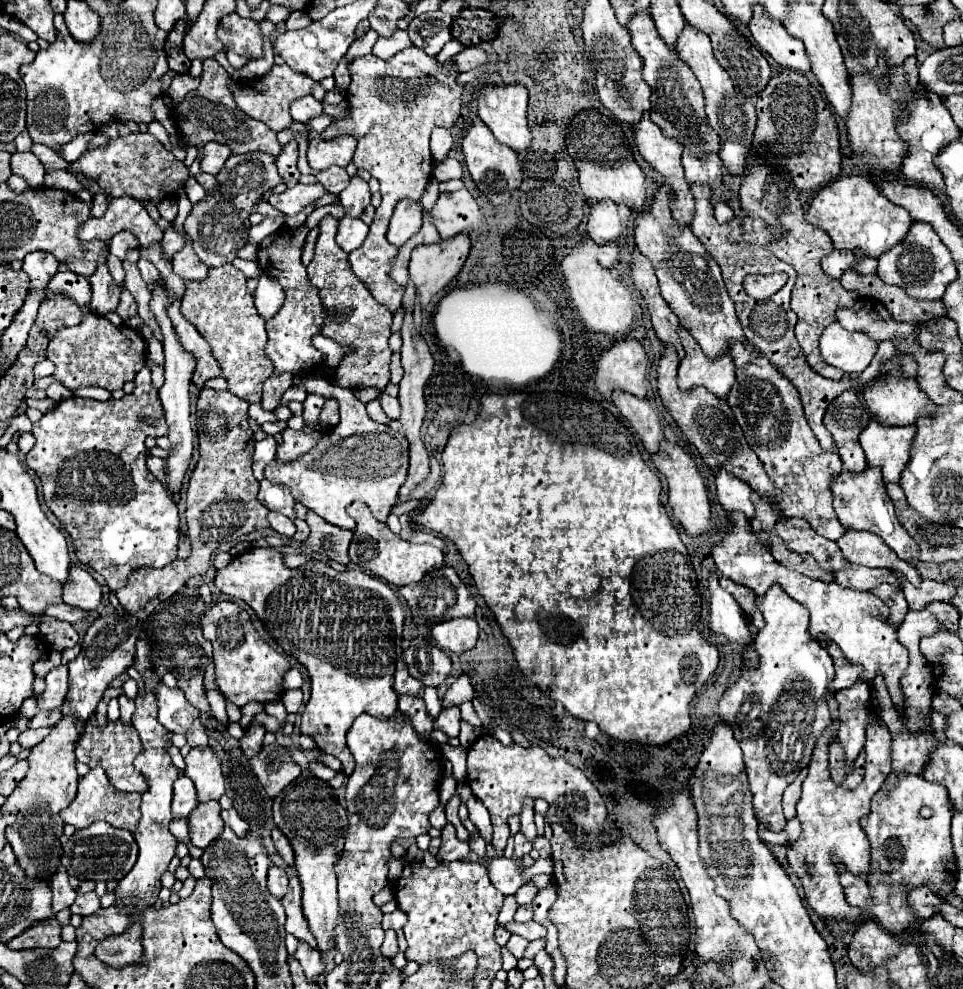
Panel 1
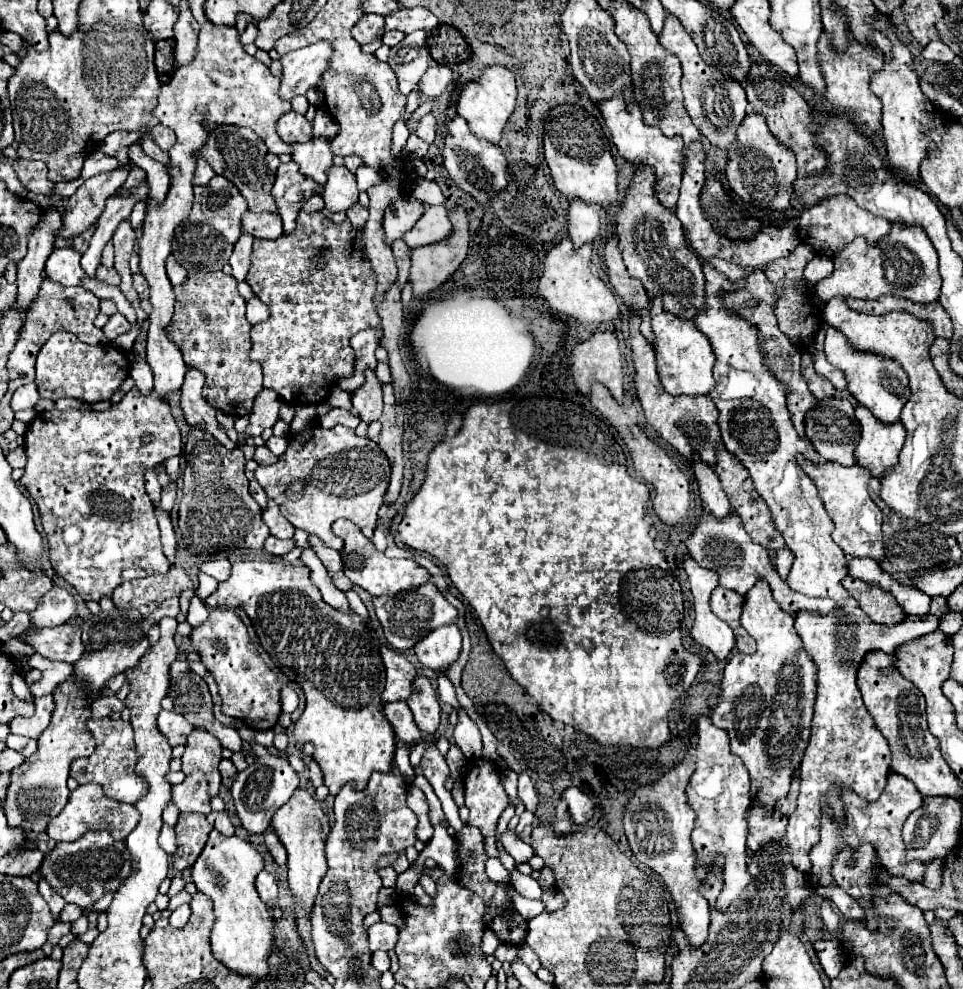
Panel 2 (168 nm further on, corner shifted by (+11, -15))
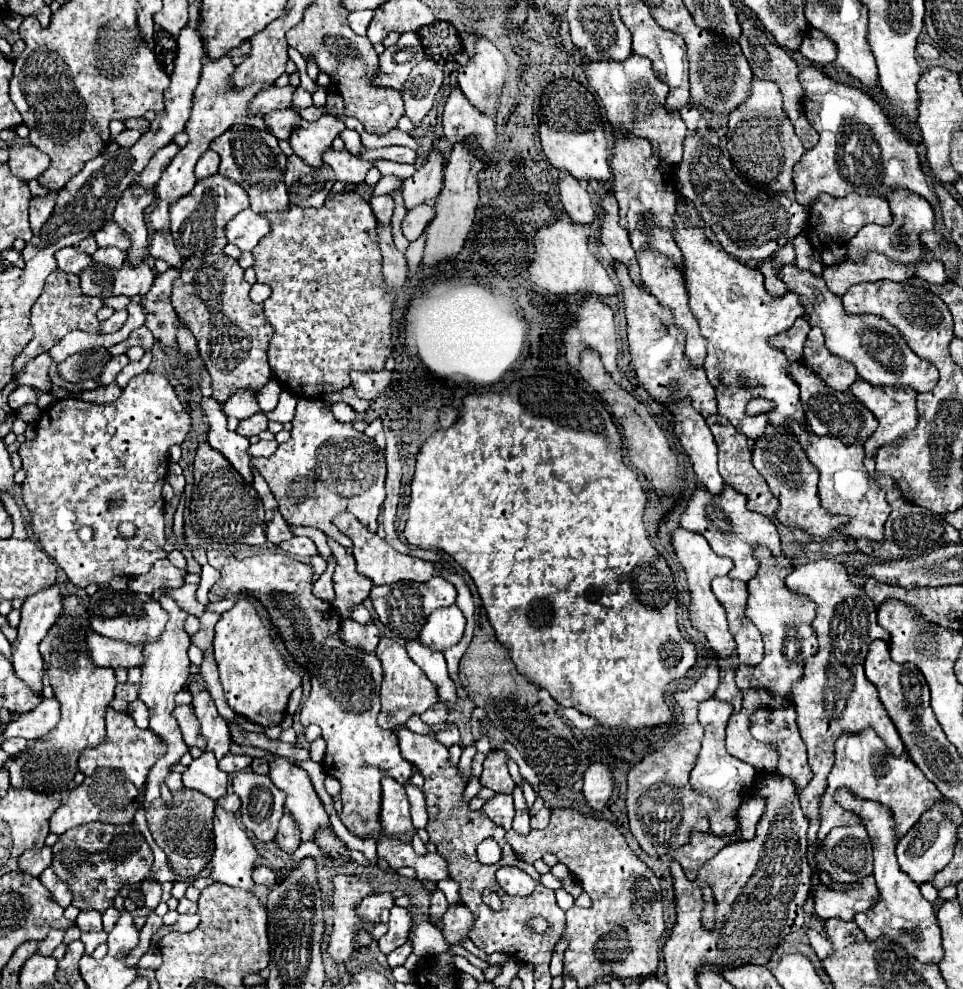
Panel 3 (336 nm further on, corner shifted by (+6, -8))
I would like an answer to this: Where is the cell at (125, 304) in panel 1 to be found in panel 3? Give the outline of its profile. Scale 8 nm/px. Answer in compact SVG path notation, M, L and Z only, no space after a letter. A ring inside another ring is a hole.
M116 310L116 312L114 312L110 318L108 318L108 320L100 322L100 326L102 326L102 332L104 332L104 334L118 332L118 330L124 326L126 318L128 318L128 310Z

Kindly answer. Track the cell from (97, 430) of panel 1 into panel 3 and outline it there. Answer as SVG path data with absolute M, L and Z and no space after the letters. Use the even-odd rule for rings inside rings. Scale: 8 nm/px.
M144 372L144 374L138 374L136 378L132 378L128 382L128 386L122 390L120 398L110 402L110 404L94 404L94 402L86 402L86 400L80 400L80 398L62 398L62 400L56 400L52 402L48 408L42 410L42 416L38 418L36 422L36 438L32 442L24 442L18 450L20 458L22 458L22 466L26 470L26 480L22 484L22 498L32 514L32 528L34 528L34 534L36 538L40 540L42 548L46 550L48 556L52 556L58 566L66 572L68 580L74 584L74 586L80 586L80 588L86 588L90 584L108 584L114 576L124 576L124 578L136 578L140 574L146 574L150 570L150 566L160 560L160 558L166 558L168 554L164 552L164 544L166 544L166 538L164 538L164 498L160 494L162 490L162 484L166 480L166 468L168 468L168 450L170 446L174 444L182 444L190 432L190 426L192 426L192 420L190 420L190 414L184 410L184 406L180 404L172 384L162 376L162 374L152 374L152 372ZM120 522L132 522L136 524L136 534L130 536L130 538L124 538L120 532L118 532L118 526ZM150 538L158 544L158 550L156 552L144 552L140 548L140 544Z

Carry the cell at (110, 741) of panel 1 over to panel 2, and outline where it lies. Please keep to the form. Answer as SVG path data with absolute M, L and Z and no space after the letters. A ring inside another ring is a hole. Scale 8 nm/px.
M109 717L99 719L99 721L89 721L87 723L91 735L97 741L95 753L83 759L75 759L71 763L71 777L79 783L99 783L105 791L105 795L109 795L111 799L123 801L123 803L137 803L137 799L141 799L141 795L145 795L147 791L147 783L145 777L141 777L139 773L135 773L135 765L137 765L137 751L135 751L135 741L133 741L133 727L127 721L113 721Z

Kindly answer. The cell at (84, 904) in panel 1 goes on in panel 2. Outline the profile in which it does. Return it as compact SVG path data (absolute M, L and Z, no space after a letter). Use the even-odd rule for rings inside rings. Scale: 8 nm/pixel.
M57 921L57 923L51 927L51 931L49 931L49 939L47 939L47 943L43 945L43 951L45 951L47 957L51 955L51 949L59 943L59 939L61 939L63 935L67 935L69 931L71 931L71 925L69 925L69 923L61 923L61 921Z

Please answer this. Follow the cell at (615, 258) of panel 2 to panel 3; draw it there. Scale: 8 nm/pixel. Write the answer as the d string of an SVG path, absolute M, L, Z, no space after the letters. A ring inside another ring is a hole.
M608 196L602 200L602 206L606 210L606 216L604 216L604 222L602 222L602 230L600 230L600 240L602 244L608 248L610 256L628 266L630 270L630 276L632 280L638 284L638 286L644 286L642 284L642 278L640 278L640 272L638 272L638 262L636 262L636 254L630 246L630 238L628 238L628 232L618 224L620 216L618 216L618 204L616 204L616 198L614 196Z

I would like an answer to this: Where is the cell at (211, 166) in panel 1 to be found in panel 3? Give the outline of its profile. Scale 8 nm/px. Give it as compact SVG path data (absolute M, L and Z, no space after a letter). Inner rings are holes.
M214 150L204 152L204 156L196 164L196 176L198 176L198 180L216 174L218 172L218 164L220 164L220 156Z

